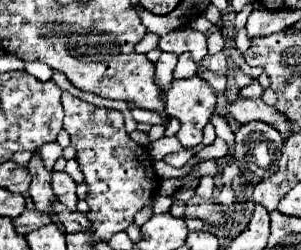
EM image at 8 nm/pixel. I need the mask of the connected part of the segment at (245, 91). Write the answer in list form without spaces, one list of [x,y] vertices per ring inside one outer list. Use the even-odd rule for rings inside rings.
[[[252,79],[250,85],[240,89],[240,97],[242,99],[258,99],[258,97],[262,97],[262,93],[264,93],[264,87],[256,79]]]

